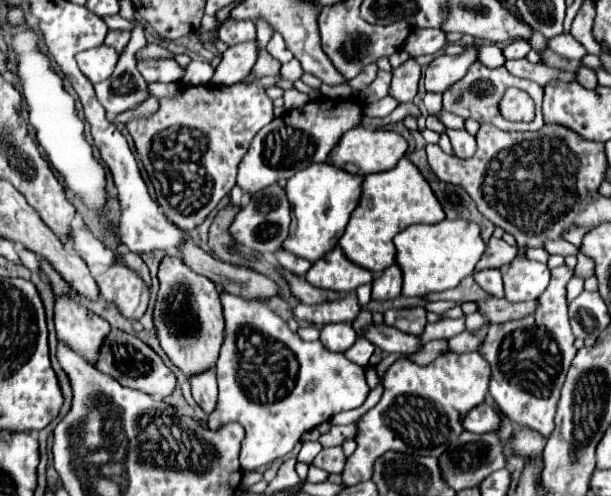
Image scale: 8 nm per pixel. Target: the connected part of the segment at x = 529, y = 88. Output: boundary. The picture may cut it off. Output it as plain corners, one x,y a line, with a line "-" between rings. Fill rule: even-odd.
474,62
474,66
470,66
470,70
466,72
466,76
458,82
454,82
454,86
450,86
450,90
444,92
444,110
456,114
456,116
462,116
462,118
472,118
480,124
488,122
488,124
494,124
498,126
500,130
540,130
544,126
544,118
542,118
542,94
544,94
544,88
532,80
522,80
522,78
516,78
512,76
504,66
502,68
496,68
496,70
490,70
486,66
482,66
480,62
-
508,86
516,86
520,90
526,90
530,94
530,98
536,102
536,118
532,124
524,124
524,122
508,122
500,116
500,110
498,110
498,102
500,102
500,96
504,94
504,90

